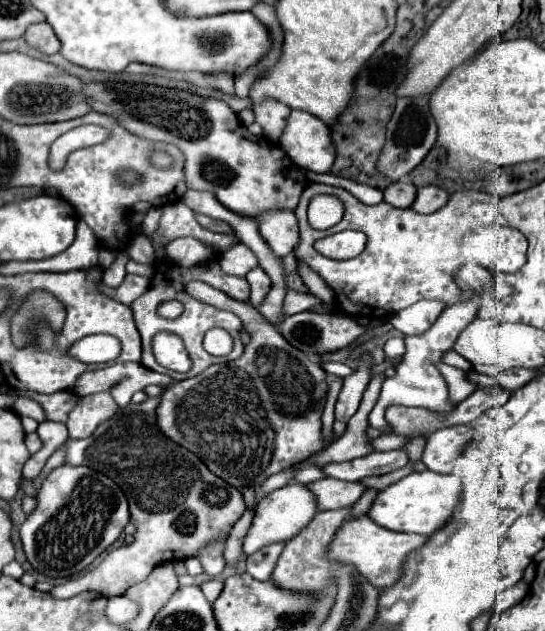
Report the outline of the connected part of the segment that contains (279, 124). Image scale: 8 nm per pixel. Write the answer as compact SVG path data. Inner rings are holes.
M267 100L267 102L255 104L253 112L255 112L255 122L263 128L263 134L269 140L279 142L279 138L285 130L287 118L291 114L291 108L287 108L285 104L279 104L275 100Z

